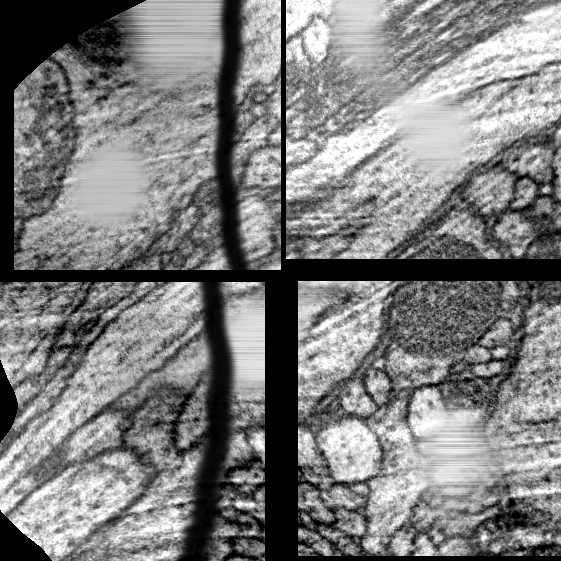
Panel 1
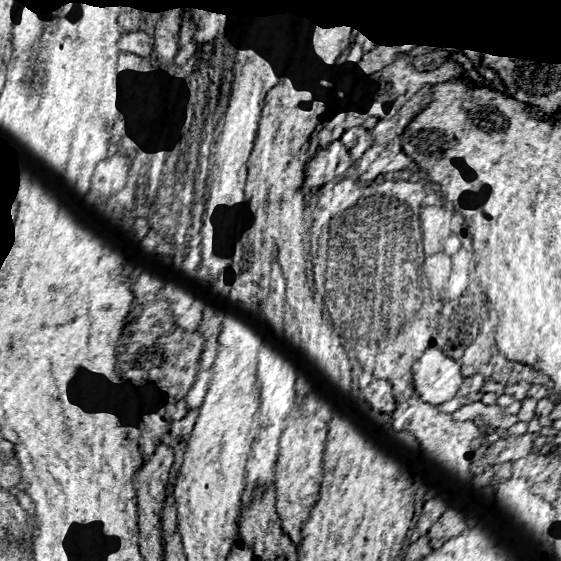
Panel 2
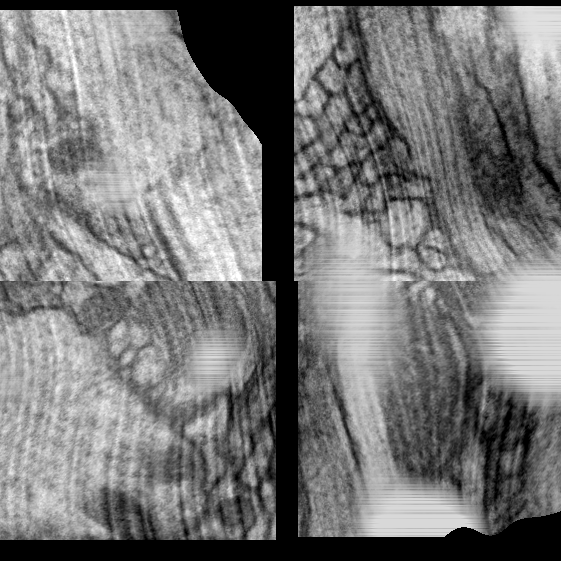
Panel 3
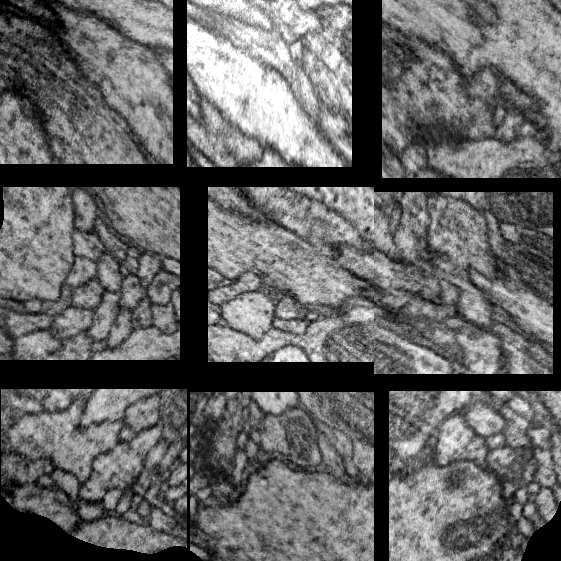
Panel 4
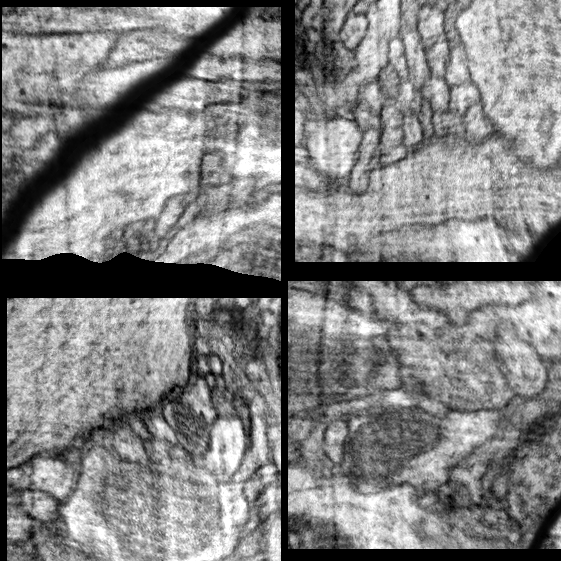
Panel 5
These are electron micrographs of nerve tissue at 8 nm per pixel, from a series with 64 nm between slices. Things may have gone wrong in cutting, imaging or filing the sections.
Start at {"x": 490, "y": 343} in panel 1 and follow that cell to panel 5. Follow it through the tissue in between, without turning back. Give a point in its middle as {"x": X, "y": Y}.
{"x": 128, "y": 446}

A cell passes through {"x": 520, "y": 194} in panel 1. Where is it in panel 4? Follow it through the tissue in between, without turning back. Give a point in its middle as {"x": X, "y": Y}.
{"x": 480, "y": 414}

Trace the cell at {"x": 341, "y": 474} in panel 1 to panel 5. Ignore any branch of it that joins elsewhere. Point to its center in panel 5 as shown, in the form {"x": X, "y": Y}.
{"x": 334, "y": 141}

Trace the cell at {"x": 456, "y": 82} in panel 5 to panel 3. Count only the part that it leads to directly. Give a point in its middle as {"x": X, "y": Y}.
{"x": 313, "y": 102}

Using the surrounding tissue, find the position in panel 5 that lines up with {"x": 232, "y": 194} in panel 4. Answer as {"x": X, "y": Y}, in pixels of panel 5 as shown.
{"x": 424, "y": 244}

